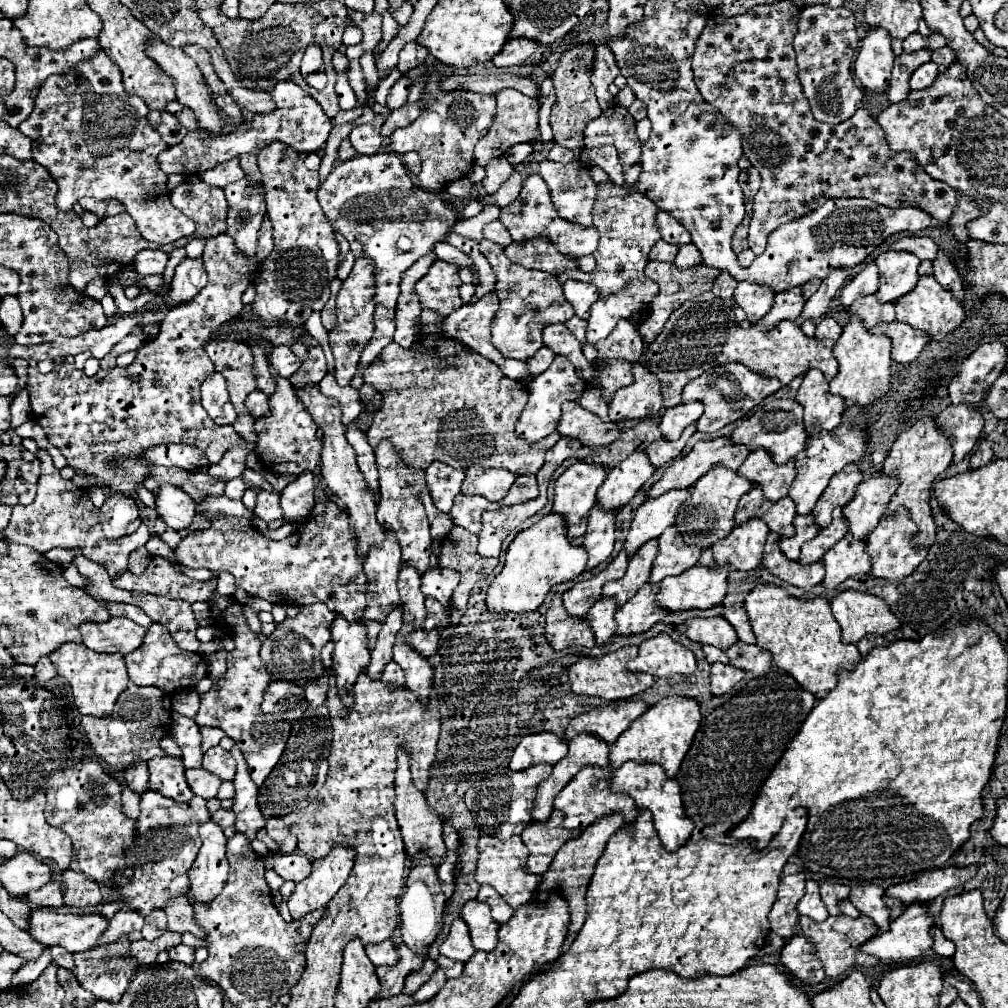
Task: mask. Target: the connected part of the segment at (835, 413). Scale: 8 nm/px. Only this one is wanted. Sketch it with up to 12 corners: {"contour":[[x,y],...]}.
{"contour":[[810,370],[794,398],[804,408],[808,434],[840,424],[834,398],[820,370]]}

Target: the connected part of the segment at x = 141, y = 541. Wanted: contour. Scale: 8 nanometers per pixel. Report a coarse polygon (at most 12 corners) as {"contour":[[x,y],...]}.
{"contour":[[46,450],[38,494],[14,506],[2,540],[42,554],[78,550],[110,578],[150,538],[108,540],[88,490],[64,480]]}

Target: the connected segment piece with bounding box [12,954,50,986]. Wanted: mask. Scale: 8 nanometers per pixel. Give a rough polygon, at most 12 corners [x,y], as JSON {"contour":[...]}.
{"contour":[[48,954],[38,962],[24,962],[12,986],[26,986],[42,974]]}

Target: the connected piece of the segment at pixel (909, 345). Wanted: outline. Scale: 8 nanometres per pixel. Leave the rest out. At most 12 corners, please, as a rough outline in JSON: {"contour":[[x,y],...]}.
{"contour":[[902,322],[874,326],[892,340],[892,360],[910,364],[926,346],[922,330]]}

